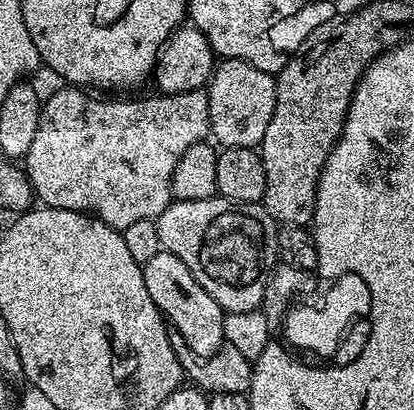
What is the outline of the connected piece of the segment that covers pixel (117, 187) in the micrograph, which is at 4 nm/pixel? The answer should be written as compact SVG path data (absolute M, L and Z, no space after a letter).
M62 87L42 103L42 114L40 115L40 127L36 127L36 136L32 138L32 147L28 147L28 155L24 158L24 170L26 177L30 180L35 198L45 208L67 209L77 213L89 213L98 217L104 223L108 223L113 229L124 230L132 223L140 219L155 220L170 205L172 200L172 175L176 171L176 163L198 141L206 141L210 131L210 116L208 115L208 99L203 90L184 91L183 93L167 93L165 95L153 95L146 97L143 101L97 101L89 97L89 92L78 87Z

